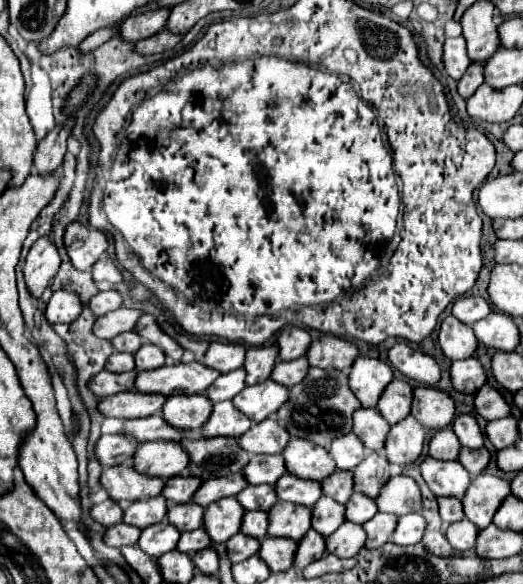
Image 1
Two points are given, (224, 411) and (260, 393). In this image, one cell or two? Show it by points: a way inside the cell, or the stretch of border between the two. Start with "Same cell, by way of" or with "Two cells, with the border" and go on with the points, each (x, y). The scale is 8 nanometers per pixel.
Two cells, with the border (233, 401), (233, 404), (235, 404), (236, 409), (239, 409), (241, 410), (241, 412), (243, 412), (243, 414), (246, 414), (252, 420), (252, 423)

